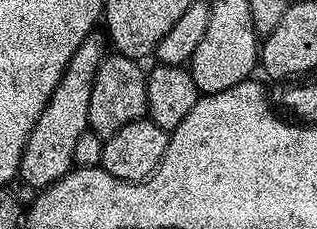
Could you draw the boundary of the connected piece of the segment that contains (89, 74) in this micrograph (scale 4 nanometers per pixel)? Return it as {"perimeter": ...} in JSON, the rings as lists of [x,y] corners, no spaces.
{"perimeter":[[[98,31],[87,35],[84,43],[76,47],[76,55],[72,55],[60,83],[56,83],[56,91],[52,91],[48,107],[44,107],[40,119],[36,119],[36,127],[32,127],[32,135],[28,135],[28,143],[24,147],[18,168],[18,177],[35,191],[47,189],[75,168],[72,150],[76,147],[76,139],[80,139],[82,132],[89,126],[88,99],[92,99],[92,83],[106,56],[107,38]]]}

